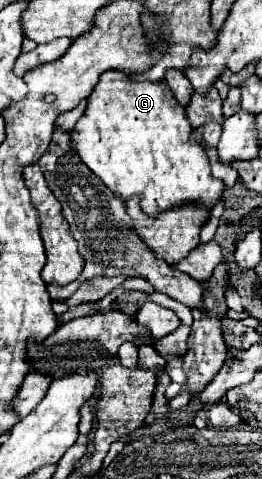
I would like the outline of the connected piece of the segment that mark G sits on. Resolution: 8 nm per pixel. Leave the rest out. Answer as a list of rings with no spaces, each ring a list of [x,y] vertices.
[[[109,70],[109,72],[101,74],[99,84],[95,86],[93,94],[91,94],[89,100],[87,100],[87,108],[85,108],[83,116],[81,116],[81,118],[77,120],[77,124],[73,126],[73,130],[71,130],[71,146],[73,146],[73,150],[79,154],[79,158],[89,166],[89,170],[91,170],[93,174],[97,174],[97,176],[103,180],[103,184],[105,184],[113,194],[121,196],[123,200],[131,198],[133,194],[143,196],[141,208],[145,210],[145,214],[157,216],[159,212],[163,212],[163,210],[167,210],[167,208],[181,206],[181,204],[187,204],[187,202],[201,202],[201,204],[205,204],[207,208],[211,208],[213,204],[217,204],[219,200],[223,200],[223,194],[225,194],[223,182],[221,182],[221,180],[215,180],[215,178],[211,176],[211,164],[209,164],[209,160],[207,160],[205,150],[203,150],[199,144],[191,144],[191,142],[189,142],[191,132],[193,132],[193,128],[191,128],[191,124],[189,124],[189,120],[187,120],[185,108],[173,98],[173,94],[171,94],[169,86],[165,84],[165,80],[161,80],[161,82],[135,82],[135,80],[131,80],[125,72]]]

